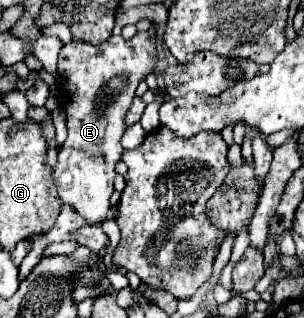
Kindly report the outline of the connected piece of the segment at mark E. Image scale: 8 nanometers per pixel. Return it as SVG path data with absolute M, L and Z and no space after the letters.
M149 31L135 33L133 39L123 37L109 37L109 41L103 41L101 45L89 45L85 41L71 41L63 45L59 53L59 65L57 75L63 81L59 97L69 97L63 103L63 109L67 113L67 141L59 149L59 159L53 169L53 181L57 185L57 193L65 205L71 205L89 225L103 223L107 219L107 213L111 209L109 197L113 195L113 179L115 179L115 165L121 161L121 137L125 133L125 115L131 107L131 101L135 97L135 89L141 79L145 79L153 67L157 65L157 51L155 51L155 39L149 37Z

